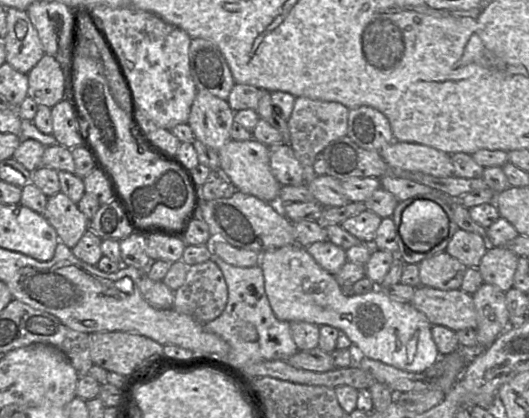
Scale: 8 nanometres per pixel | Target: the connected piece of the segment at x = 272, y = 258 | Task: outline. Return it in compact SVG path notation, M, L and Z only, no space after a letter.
M290 244L264 251L260 254L259 266L263 271L265 293L278 320L332 326L348 336L357 356L377 360L408 372L423 373L441 357L432 337L432 325L410 302L391 298L379 288L363 295L343 295L336 276L320 267L304 247Z

